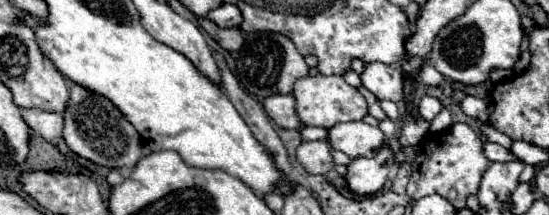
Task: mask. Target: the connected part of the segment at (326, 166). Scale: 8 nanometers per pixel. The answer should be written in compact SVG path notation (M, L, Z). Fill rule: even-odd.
M324 140L320 142L302 142L296 150L296 156L300 164L310 172L310 174L328 174L334 168L334 160L330 154L332 146Z

